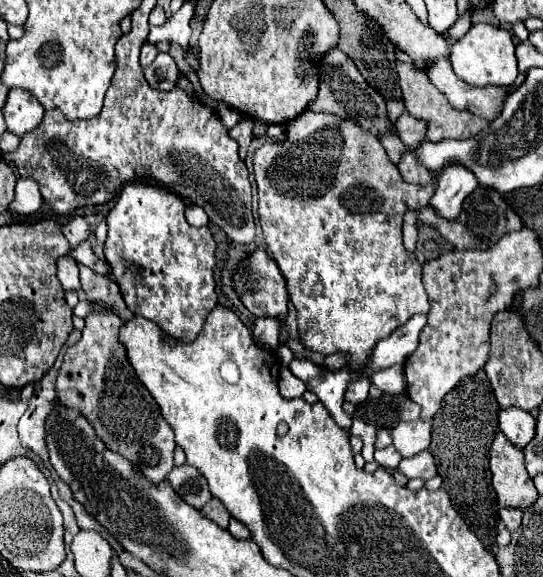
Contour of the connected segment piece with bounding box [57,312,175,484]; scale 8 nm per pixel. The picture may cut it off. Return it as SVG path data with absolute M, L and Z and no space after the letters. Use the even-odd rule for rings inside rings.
M91 312L85 318L83 338L69 346L63 356L57 374L57 400L65 408L79 410L109 450L125 456L143 476L159 484L173 470L175 438L153 396L127 364L123 346L117 340L121 324L121 318L113 312Z

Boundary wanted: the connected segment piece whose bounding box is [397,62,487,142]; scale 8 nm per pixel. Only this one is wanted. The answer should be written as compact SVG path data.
M397 62L397 74L399 74L399 86L403 90L405 98L405 108L411 116L417 120L423 120L427 124L427 140L439 142L439 140L461 140L461 138L471 138L479 134L483 128L487 128L487 122L479 116L471 116L471 112L457 110L449 104L449 100L431 84L431 80L413 68L413 64L407 62Z

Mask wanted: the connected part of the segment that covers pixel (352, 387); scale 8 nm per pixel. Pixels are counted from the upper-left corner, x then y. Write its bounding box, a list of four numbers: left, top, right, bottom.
[345,378,371,404]

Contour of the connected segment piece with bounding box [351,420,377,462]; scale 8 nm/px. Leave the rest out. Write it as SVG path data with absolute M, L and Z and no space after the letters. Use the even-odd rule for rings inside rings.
M353 420L353 426L351 426L351 434L359 436L363 440L363 458L365 462L373 462L373 452L375 452L375 436L377 436L377 430L373 426L369 426L367 422L363 420Z

